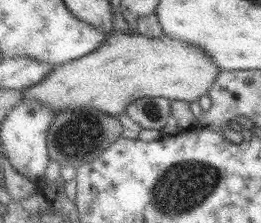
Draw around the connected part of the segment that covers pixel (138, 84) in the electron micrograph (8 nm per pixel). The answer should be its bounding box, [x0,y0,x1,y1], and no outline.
[23,32,220,117]

